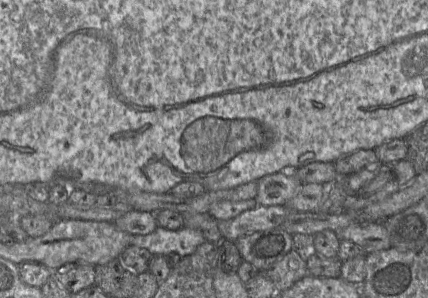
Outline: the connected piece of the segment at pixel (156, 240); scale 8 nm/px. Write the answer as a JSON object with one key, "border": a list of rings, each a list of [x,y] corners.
{"border":[[[158,226],[147,235],[132,235],[130,245],[147,249],[154,256],[176,253],[181,257],[195,253],[198,246],[206,242],[201,230],[182,227],[168,230]]]}

